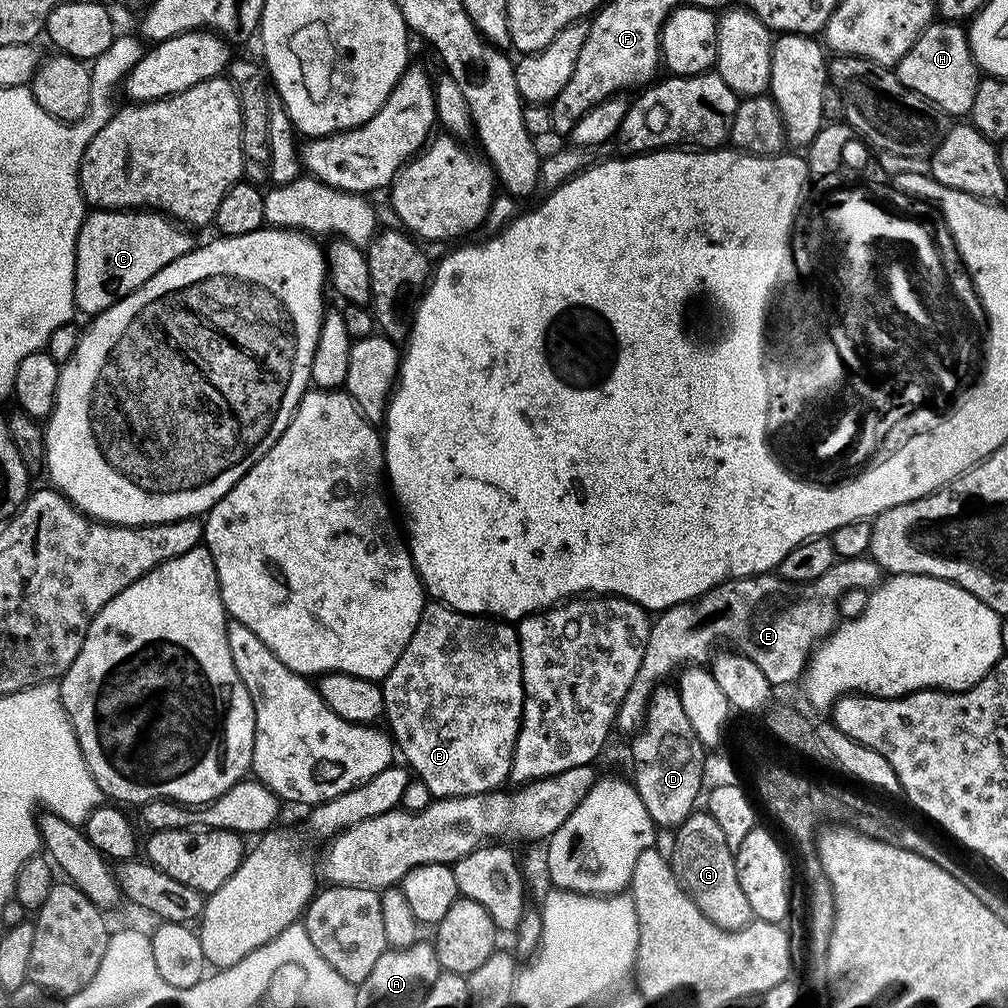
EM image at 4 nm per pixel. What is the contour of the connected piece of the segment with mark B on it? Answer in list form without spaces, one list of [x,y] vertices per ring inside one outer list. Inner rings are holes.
[[[428,602],[424,613],[410,638],[402,658],[394,662],[394,670],[382,681],[384,690],[384,716],[395,747],[404,755],[403,763],[414,773],[415,779],[421,780],[430,790],[433,798],[442,796],[473,796],[483,792],[495,792],[509,783],[512,774],[512,755],[518,742],[520,720],[524,717],[524,679],[522,678],[522,658],[520,657],[520,633],[509,621],[491,616],[473,616],[471,612],[459,612],[448,604]]]

